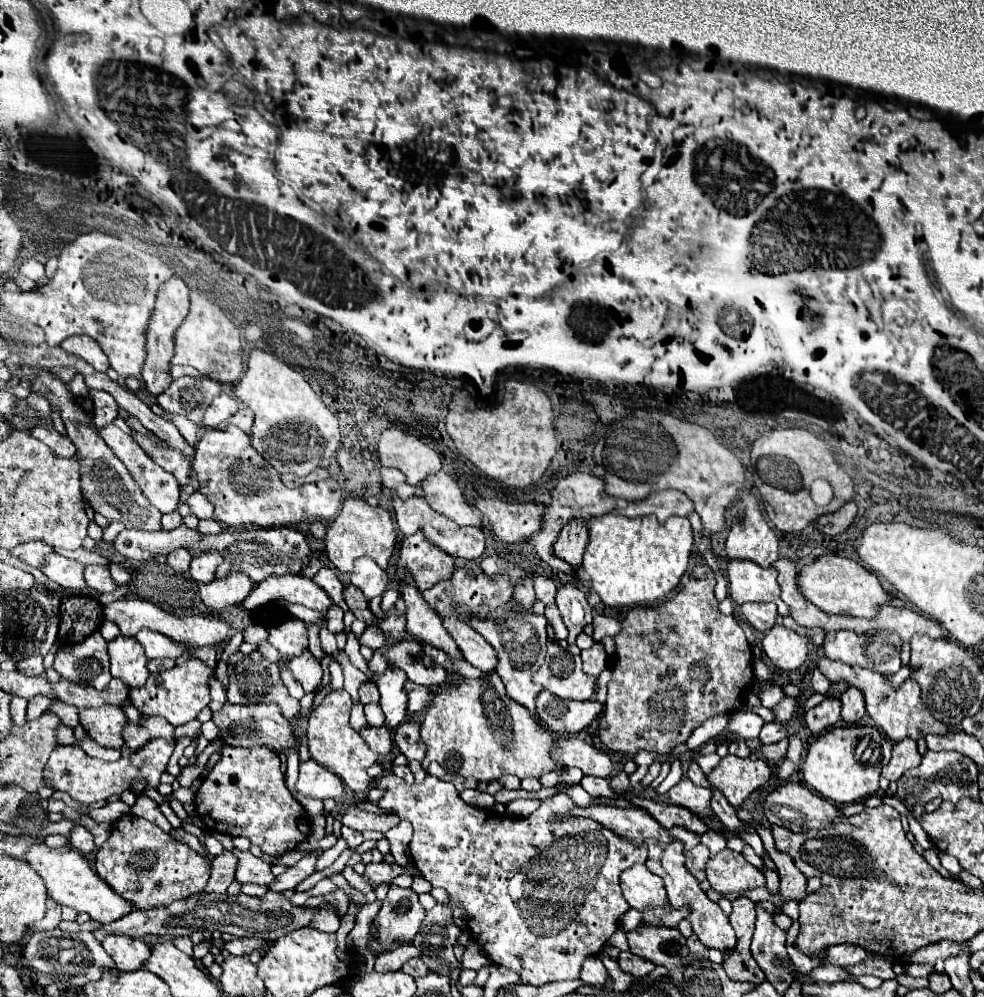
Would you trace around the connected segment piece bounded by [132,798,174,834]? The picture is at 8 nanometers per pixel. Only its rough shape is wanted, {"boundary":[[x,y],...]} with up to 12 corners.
{"boundary":[[138,798],[134,816],[154,822],[170,834],[174,828],[160,812],[158,802]]}

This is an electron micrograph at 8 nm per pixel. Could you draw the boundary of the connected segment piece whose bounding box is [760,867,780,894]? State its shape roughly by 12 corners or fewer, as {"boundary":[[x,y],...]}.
{"boundary":[[767,867],[761,868],[766,887],[774,894],[780,887],[778,873]]}

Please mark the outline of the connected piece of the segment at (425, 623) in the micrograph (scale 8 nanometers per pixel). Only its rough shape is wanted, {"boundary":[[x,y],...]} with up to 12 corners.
{"boundary":[[402,584],[406,630],[462,658],[442,628],[438,614],[414,584]]}

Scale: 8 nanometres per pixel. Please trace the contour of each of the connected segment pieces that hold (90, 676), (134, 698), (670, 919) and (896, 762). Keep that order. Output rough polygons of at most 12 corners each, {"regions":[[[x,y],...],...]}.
{"regions":[[[96,630],[56,652],[54,670],[102,692],[110,682],[106,640]],[[188,658],[150,674],[130,702],[172,726],[210,704],[214,668]],[[672,906],[642,912],[650,926],[674,928],[690,914],[690,908]],[[906,738],[894,744],[882,776],[898,780],[916,768],[922,756],[916,742]]]}

